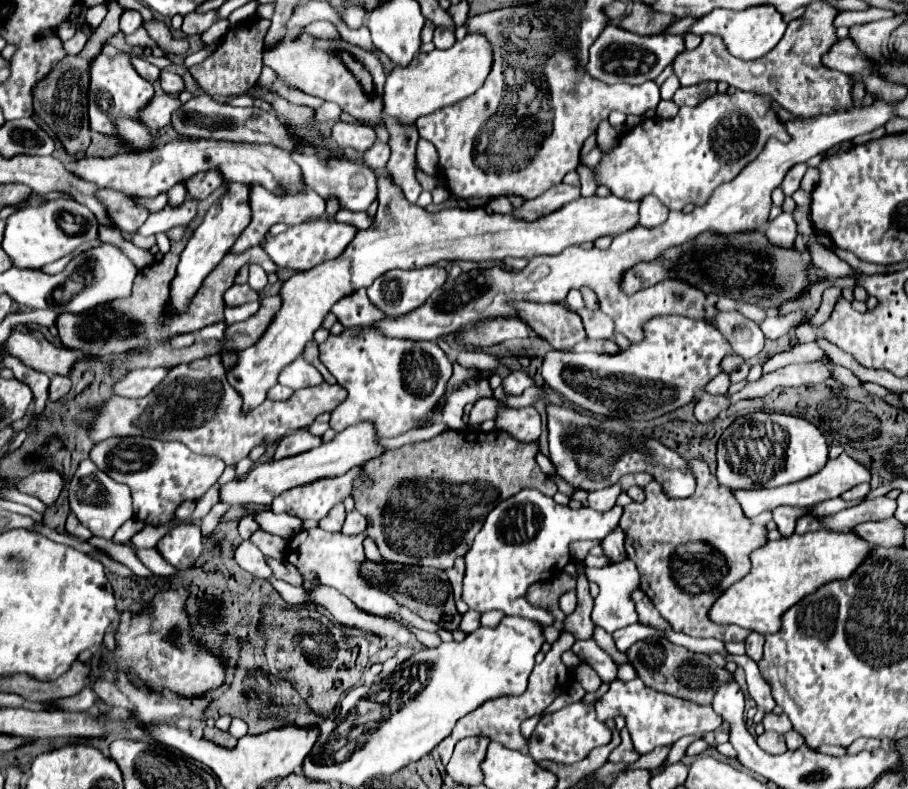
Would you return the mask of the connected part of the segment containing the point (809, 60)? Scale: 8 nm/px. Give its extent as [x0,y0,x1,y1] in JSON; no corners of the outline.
[673,3,853,117]

